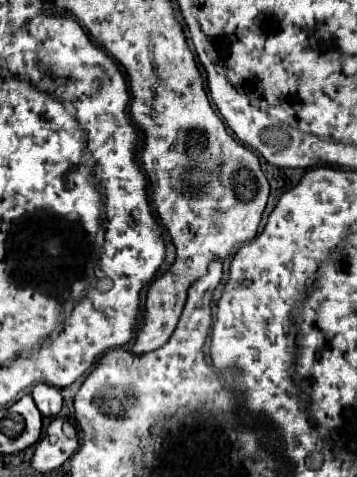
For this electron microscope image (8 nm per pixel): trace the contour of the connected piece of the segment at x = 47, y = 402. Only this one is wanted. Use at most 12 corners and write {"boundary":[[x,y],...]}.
{"boundary":[[36,384],[32,398],[44,416],[56,416],[62,394],[48,384]]}

